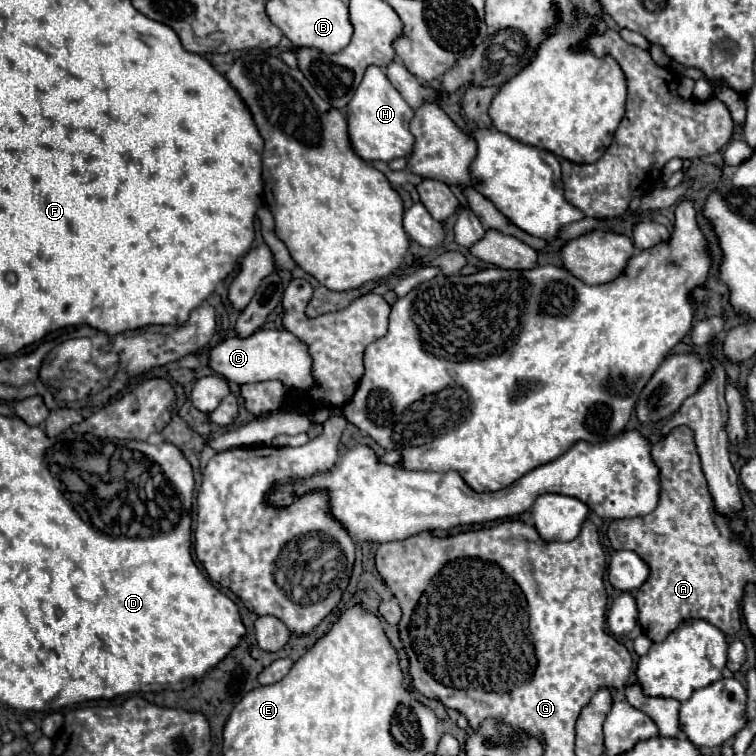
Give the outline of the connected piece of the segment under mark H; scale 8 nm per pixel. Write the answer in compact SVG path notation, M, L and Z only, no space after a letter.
M369 66L363 76L363 82L355 90L355 96L347 106L349 136L355 152L363 160L383 160L383 162L409 156L413 152L413 142L415 142L409 130L411 118L413 118L411 106L395 90L385 72L379 66Z

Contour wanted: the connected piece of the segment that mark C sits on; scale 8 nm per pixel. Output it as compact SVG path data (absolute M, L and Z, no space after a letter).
M257 330L249 338L227 338L211 350L209 366L235 384L279 380L285 388L303 392L313 386L313 360L305 342L287 330Z

